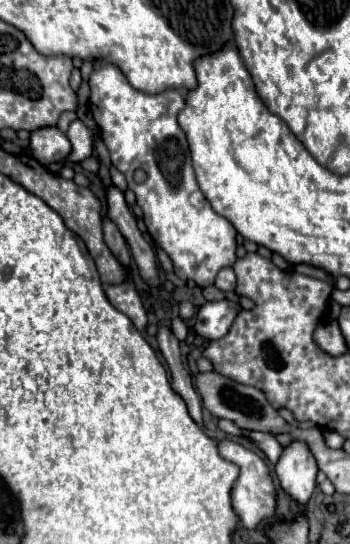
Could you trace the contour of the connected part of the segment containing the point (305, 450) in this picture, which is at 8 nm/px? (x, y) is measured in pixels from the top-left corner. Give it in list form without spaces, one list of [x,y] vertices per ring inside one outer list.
[[[293,440],[283,448],[283,454],[275,466],[281,486],[299,502],[307,502],[315,490],[317,462],[307,442]]]

